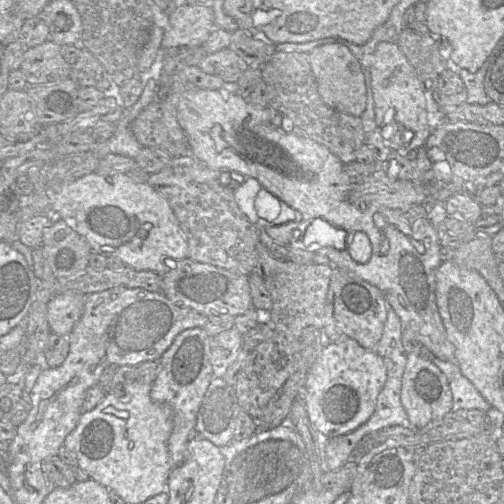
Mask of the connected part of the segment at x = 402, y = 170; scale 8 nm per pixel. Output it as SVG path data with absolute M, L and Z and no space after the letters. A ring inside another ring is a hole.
M424 146L413 149L410 154L401 156L391 151L390 161L381 164L391 179L408 180L417 184L430 184L437 180L433 163Z

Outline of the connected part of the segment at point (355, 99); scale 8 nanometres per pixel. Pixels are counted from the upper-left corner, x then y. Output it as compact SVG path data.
M328 43L315 47L308 56L318 93L323 102L340 112L356 117L362 116L367 104L363 67L349 48L339 43Z

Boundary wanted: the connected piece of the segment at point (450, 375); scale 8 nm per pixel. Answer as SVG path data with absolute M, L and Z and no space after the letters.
M424 345L421 348L420 355L434 363L446 376L452 392L452 412L459 409L467 411L479 409L488 412L492 409L471 381L462 374L456 362L439 359Z

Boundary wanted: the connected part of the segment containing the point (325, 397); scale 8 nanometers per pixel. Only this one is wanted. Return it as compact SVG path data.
M352 338L331 342L309 369L303 396L309 420L324 436L342 436L364 424L373 414L377 397L387 379L383 359Z

